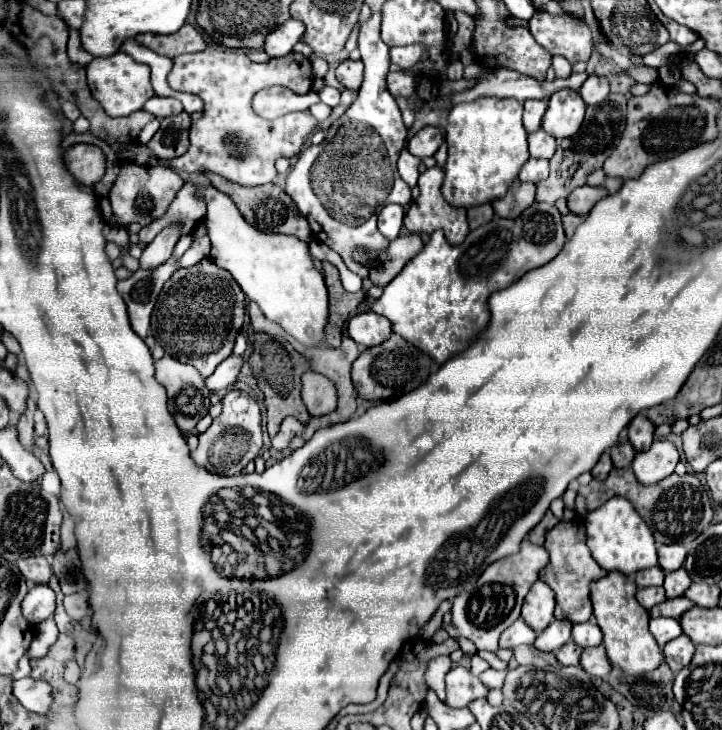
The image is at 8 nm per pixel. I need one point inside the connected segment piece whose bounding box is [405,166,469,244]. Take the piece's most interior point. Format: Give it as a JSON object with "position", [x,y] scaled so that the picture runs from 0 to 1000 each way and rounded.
{"position":[594,290]}

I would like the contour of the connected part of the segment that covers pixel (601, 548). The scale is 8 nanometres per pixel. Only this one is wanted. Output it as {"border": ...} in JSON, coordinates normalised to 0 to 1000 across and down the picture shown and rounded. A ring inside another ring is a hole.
{"border":[[[852,679],[827,699],[816,701],[810,710],[810,726],[813,726],[813,748],[824,770],[835,781],[857,781],[863,786],[880,786],[882,781],[902,778],[910,773],[904,732],[902,726],[896,726],[896,718],[891,715],[891,710],[885,710],[885,704],[877,699],[868,682]]]}

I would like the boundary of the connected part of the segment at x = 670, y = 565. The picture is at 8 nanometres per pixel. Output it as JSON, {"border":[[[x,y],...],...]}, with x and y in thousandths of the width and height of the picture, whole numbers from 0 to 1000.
{"border":[[[927,745],[927,748],[913,748],[913,775],[921,784],[932,784],[946,775],[952,762],[952,751],[946,745]]]}

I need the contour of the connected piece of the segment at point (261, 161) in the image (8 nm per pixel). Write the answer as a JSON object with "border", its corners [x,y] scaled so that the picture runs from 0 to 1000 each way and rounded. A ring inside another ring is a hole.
{"border":[[[287,66],[273,74],[245,77],[231,110],[240,123],[270,129],[284,140],[281,162],[266,167],[262,178],[262,205],[242,219],[223,222],[226,227],[248,236],[298,236],[331,252],[375,249],[384,241],[381,219],[386,214],[403,216],[411,211],[439,170],[428,151],[403,153],[384,164],[364,164],[348,151],[348,134],[364,121],[395,118],[414,129],[425,129],[431,123],[431,85],[420,74],[403,71],[392,79],[353,88],[337,68]]]}

